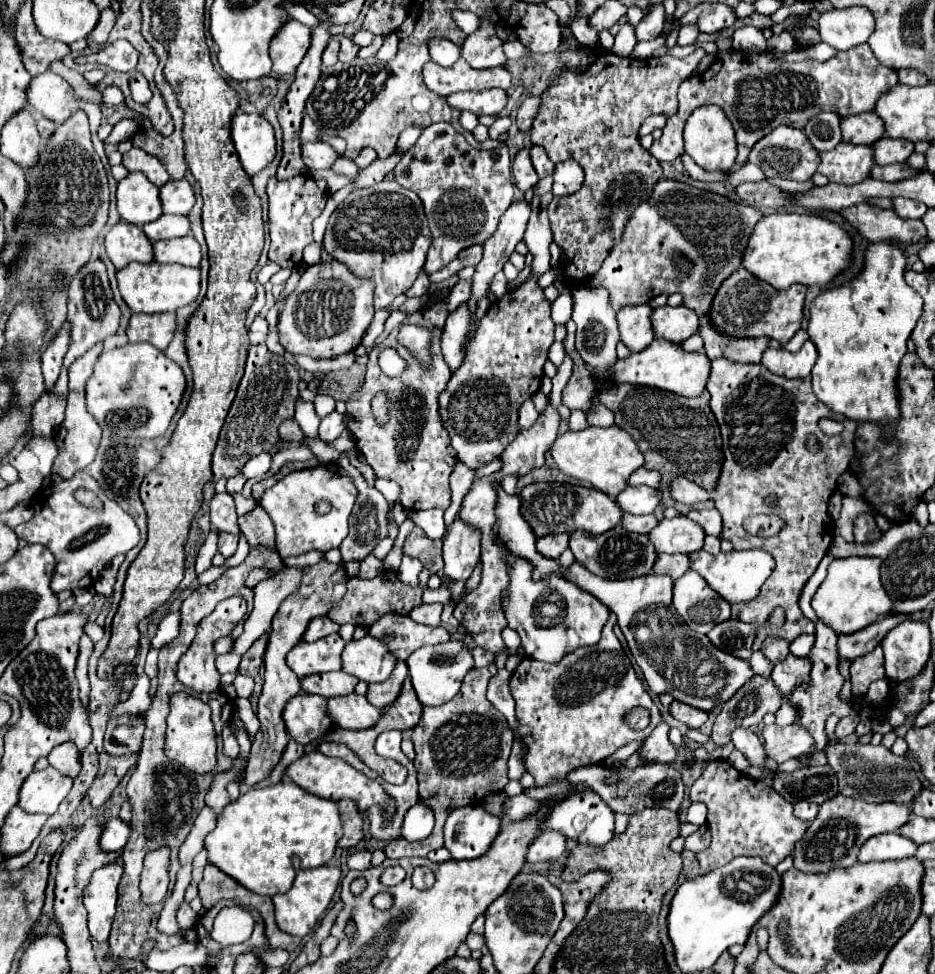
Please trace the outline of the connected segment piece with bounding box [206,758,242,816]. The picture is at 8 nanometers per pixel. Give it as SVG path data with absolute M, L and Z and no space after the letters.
M236 758L234 768L232 768L230 772L216 774L212 788L210 788L210 792L206 794L206 806L208 806L208 808L212 808L216 816L224 810L224 806L228 806L228 804L230 804L230 796L228 796L228 792L226 792L226 786L228 786L236 776L238 776L240 766L242 766L242 764L240 764L240 758Z

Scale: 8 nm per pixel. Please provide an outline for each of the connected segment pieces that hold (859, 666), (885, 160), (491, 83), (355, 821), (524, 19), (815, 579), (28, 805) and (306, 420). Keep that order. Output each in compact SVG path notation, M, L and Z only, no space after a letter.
M876 646L870 654L856 658L850 666L850 680L852 680L852 692L854 694L864 694L868 690L868 684L884 678L884 656L882 656L882 648Z
M880 138L874 146L874 160L880 166L886 164L904 164L914 154L914 144L908 140L894 140L894 138Z
M460 58L450 68L428 62L424 66L424 84L440 96L448 96L454 92L480 92L490 88L508 90L512 86L512 74L502 66L474 70L466 60Z
M340 800L340 814L342 814L342 822L344 822L344 838L338 842L340 848L354 848L364 840L364 832L362 832L362 816L358 812L356 802L348 800Z
M518 2L514 8L520 10L520 42L524 42L524 46L528 46L536 54L554 52L560 46L562 36L558 18L550 8L546 8L544 4L526 4L526 2Z
M827 553L826 556L820 562L818 568L814 574L810 577L808 582L805 584L802 592L800 594L799 606L808 619L812 620L814 623L818 621L818 617L811 606L811 600L816 590L823 582L827 575L827 569L830 563L834 560L834 556Z
M52 766L40 772L34 770L20 790L18 806L22 806L22 810L28 810L30 814L54 814L58 810L58 804L72 790L72 784L72 778L60 774L58 770L52 770Z
M299 396L296 399L294 419L298 422L302 431L309 438L319 438L318 428L320 418L316 414L313 402L303 402Z

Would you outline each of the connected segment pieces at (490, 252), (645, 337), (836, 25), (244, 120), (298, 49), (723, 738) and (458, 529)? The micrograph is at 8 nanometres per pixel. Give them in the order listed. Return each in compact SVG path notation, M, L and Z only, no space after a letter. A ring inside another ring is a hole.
M522 200L522 202L514 202L514 204L512 204L512 206L504 212L504 216L500 218L500 226L496 228L496 232L488 238L488 242L484 242L484 256L482 256L482 260L478 262L476 272L474 272L474 276L472 276L472 298L468 298L468 310L470 310L470 316L472 316L472 332L470 332L470 336L466 338L466 342L464 342L464 352L468 350L468 344L470 344L470 340L474 338L474 332L478 330L478 320L476 320L476 304L478 304L484 296L488 296L488 286L490 286L490 282L492 282L492 278L494 278L494 274L502 270L502 266L508 262L510 254L514 252L516 244L522 240L524 230L526 230L528 216L530 216L528 204L526 204L524 200Z
M648 304L642 306L624 306L618 316L620 340L628 346L630 352L640 352L648 348L654 340L654 330L650 324L652 308Z
M862 6L832 10L820 16L818 30L822 42L834 46L836 50L848 50L870 38L874 30L874 18Z
M236 112L232 118L232 140L248 176L264 170L276 156L274 130L260 114Z
M290 20L286 26L280 28L280 34L272 38L270 44L270 58L274 62L272 70L282 78L292 80L298 64L308 52L310 42L312 30L296 20Z
M754 676L752 682L748 682L742 688L748 688L748 692L738 690L728 702L724 702L720 714L716 716L712 728L712 740L716 746L728 744L732 730L740 726L756 728L762 722L764 714L776 712L782 704L772 680Z
M460 514L444 534L444 574L454 580L468 580L480 560L480 530L460 522Z

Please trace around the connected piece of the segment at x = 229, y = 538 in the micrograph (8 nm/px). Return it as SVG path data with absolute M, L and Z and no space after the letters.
M220 532L220 538L218 538L218 552L220 552L224 558L230 558L230 556L236 552L236 546L238 546L238 536Z

